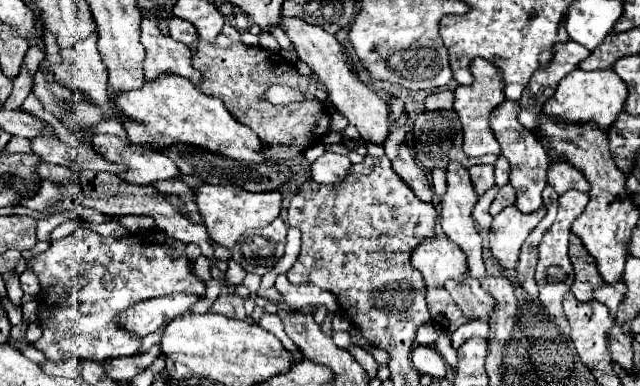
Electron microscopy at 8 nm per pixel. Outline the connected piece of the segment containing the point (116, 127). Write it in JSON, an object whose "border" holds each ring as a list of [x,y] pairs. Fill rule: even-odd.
{"border":[[[97,31],[91,33],[87,39],[75,43],[71,49],[59,49],[59,55],[61,55],[61,59],[63,59],[61,63],[51,63],[51,61],[45,59],[45,61],[39,65],[37,73],[35,73],[33,93],[35,93],[35,97],[43,103],[43,109],[49,111],[49,113],[55,115],[55,117],[67,111],[67,109],[61,105],[61,101],[57,101],[57,97],[53,97],[53,93],[51,93],[49,87],[47,87],[47,77],[49,77],[49,73],[51,73],[51,77],[55,79],[55,83],[65,85],[65,87],[69,87],[69,89],[79,89],[79,91],[85,95],[85,99],[87,99],[89,103],[93,103],[95,107],[101,109],[101,113],[103,113],[103,121],[97,123],[97,125],[93,125],[93,127],[91,127],[91,133],[95,133],[95,135],[99,135],[99,133],[103,133],[103,135],[109,133],[109,135],[115,135],[115,137],[127,141],[127,131],[125,131],[123,125],[113,117],[115,111],[113,111],[111,99],[109,99],[109,95],[107,95],[105,65],[103,65],[101,57],[99,57],[99,51],[97,51]]]}

